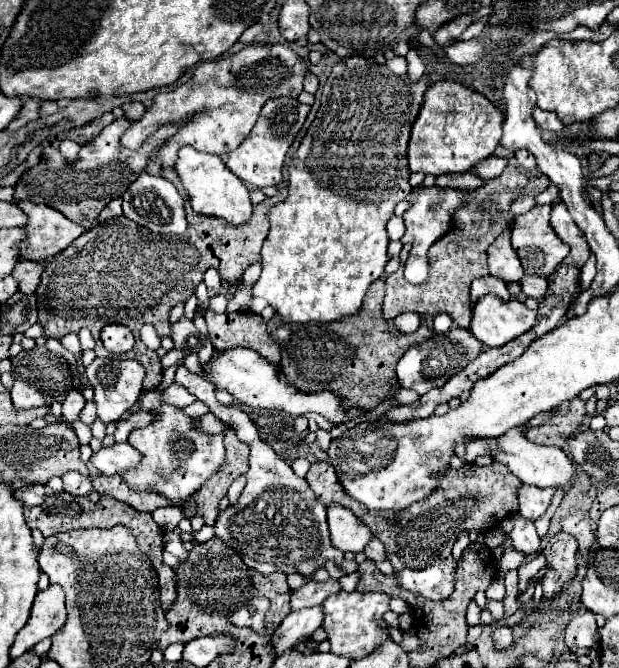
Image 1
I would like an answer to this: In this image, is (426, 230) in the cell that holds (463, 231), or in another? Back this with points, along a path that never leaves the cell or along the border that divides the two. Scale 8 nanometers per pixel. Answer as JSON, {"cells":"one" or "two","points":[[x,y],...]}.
{"cells":"two","points":[[429,270],[429,249],[432,247],[432,244],[435,244],[441,237],[449,233],[449,229],[454,225],[455,211],[466,201],[466,192]]}

